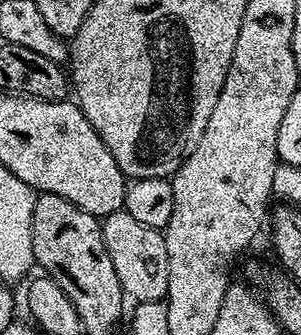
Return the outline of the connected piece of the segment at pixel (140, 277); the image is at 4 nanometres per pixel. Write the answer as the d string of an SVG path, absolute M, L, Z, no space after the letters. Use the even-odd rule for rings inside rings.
M123 210L103 217L102 227L106 250L110 254L110 262L114 262L114 274L118 274L118 282L125 297L132 299L133 296L133 301L141 304L163 301L168 295L170 278L163 231L137 222L130 213Z

